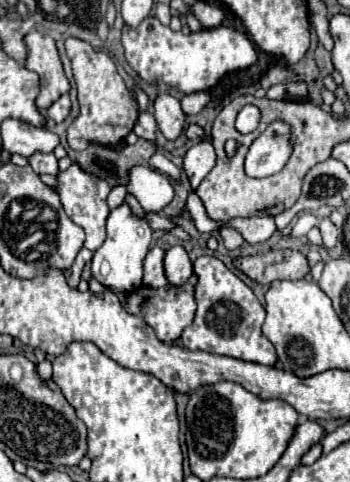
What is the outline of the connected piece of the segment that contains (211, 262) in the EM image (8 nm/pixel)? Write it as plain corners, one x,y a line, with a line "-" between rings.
200,257
200,267
196,265
198,285
196,285
197,309
192,325
182,331
182,345
186,349
200,349
216,355
228,355
242,361
254,361
262,365
276,363
276,351
268,337
262,333
264,307
252,293
252,289
238,279
218,257

